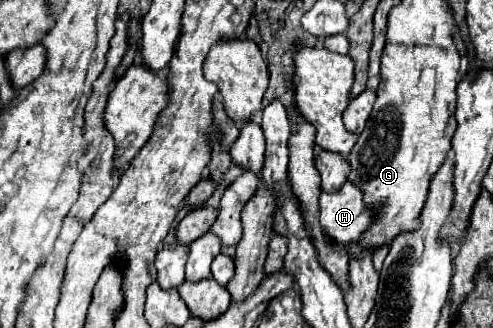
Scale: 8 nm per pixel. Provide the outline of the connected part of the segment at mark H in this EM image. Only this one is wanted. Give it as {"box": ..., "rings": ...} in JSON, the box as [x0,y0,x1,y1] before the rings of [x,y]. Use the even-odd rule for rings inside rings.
{"box":[320,183,374,245],"rings":[[[344,183],[336,193],[320,193],[320,225],[334,245],[356,241],[374,221],[364,207],[362,191],[356,185]]]}

